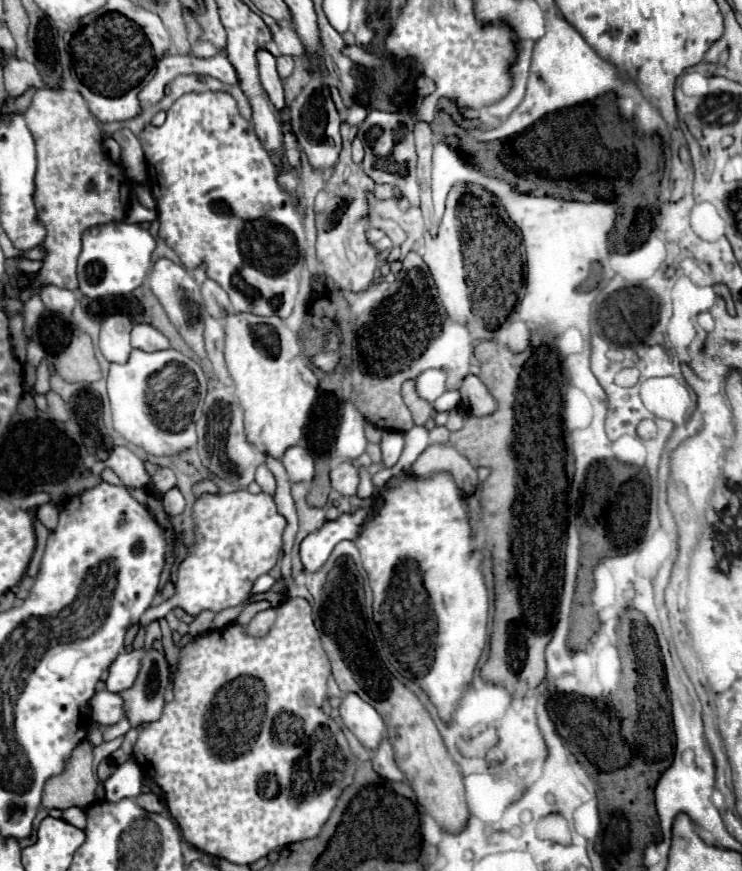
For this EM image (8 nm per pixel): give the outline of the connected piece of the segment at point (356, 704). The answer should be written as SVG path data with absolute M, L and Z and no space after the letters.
M349 693L343 697L341 703L341 719L345 727L367 747L377 749L381 745L381 739L385 739L387 725L381 719L381 715L363 699L359 699L355 693Z

